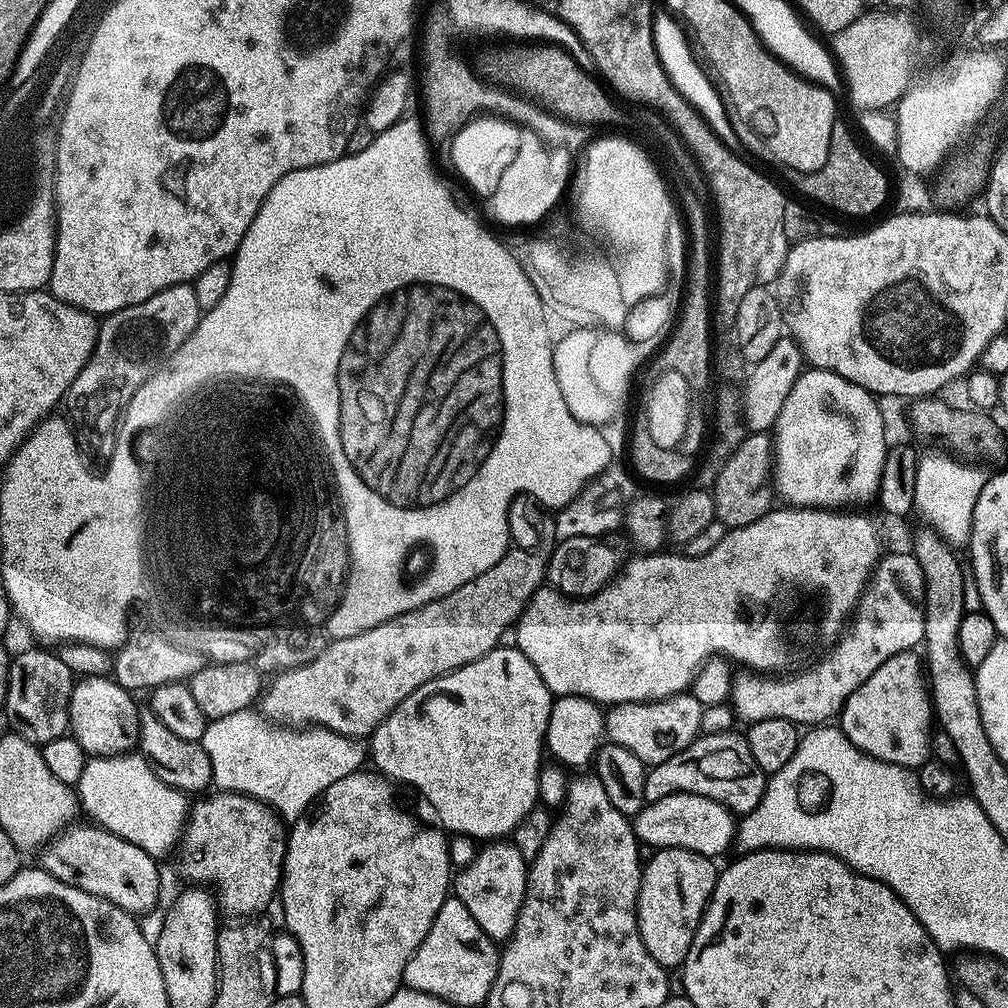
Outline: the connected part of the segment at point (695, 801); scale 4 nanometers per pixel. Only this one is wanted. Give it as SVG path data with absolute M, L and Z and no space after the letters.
M672 792L666 798L645 803L634 817L637 841L649 849L685 848L709 858L723 854L733 841L737 821L723 804L689 792Z

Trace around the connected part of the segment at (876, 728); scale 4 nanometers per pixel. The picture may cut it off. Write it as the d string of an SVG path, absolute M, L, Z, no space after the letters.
M915 651L894 654L850 698L838 717L838 727L864 752L903 768L919 769L934 752L934 709L926 672Z

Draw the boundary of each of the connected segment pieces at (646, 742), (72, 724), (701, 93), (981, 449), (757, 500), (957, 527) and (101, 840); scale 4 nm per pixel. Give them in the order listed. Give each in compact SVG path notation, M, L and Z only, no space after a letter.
M687 691L667 696L664 700L639 700L613 704L603 713L603 735L618 746L626 746L634 758L646 766L661 764L676 752L686 750L701 735L700 723L704 705Z
M85 676L72 686L68 707L70 735L89 757L122 756L131 753L140 742L140 708L132 701L133 693L115 679Z
M664 10L655 13L652 33L659 61L662 62L663 69L666 70L667 77L674 83L675 89L699 110L706 118L707 124L718 134L720 140L728 147L737 147L739 140L731 122L729 122L727 105L723 95L717 87L715 89L712 86L709 78L696 62L688 44L689 37L683 31L685 32L683 25L671 13Z
M930 395L911 401L912 410L908 418L912 422L912 432L918 439L925 440L928 444L937 444L940 447L937 449L947 450L953 457L964 462L985 460L988 464L996 464L1003 458L1004 436L1000 433L999 426L991 420L991 415L967 407L951 408L946 401L936 399L940 398Z
M754 432L745 435L744 441L730 454L728 461L722 466L714 486L710 489L716 519L731 530L750 526L750 522L758 522L773 507L773 491L764 483L769 483L770 471L774 466L774 446L769 437L763 432Z
M948 454L920 456L918 478L916 479L916 508L925 516L927 525L939 533L950 546L967 545L972 539L974 506L978 502L980 484L968 484L967 463Z
M101 826L92 828L71 827L56 838L44 851L42 867L54 878L81 888L86 894L109 900L123 912L131 912L137 918L157 911L160 898L160 871L157 861L146 850Z

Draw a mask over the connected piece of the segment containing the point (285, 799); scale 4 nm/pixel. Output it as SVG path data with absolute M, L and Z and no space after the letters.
M247 708L238 714L226 714L226 718L209 720L204 736L198 742L210 754L212 784L226 792L240 792L256 800L274 806L285 821L295 822L305 815L311 800L319 801L324 791L338 778L361 771L366 764L366 744L363 739L343 736L319 726L281 726L259 711Z

